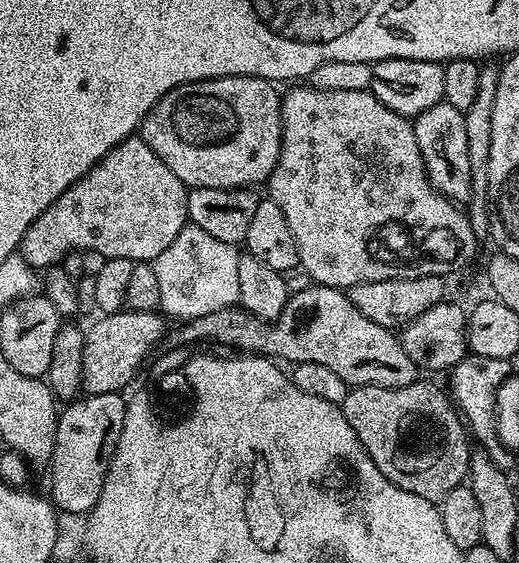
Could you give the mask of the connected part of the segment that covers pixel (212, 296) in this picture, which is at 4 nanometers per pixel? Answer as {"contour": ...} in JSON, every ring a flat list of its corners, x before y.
{"contour":[[187,224,178,238,152,262,158,280,159,310,169,318,192,320,214,311,233,308,240,299,239,250,215,239,197,225]]}

